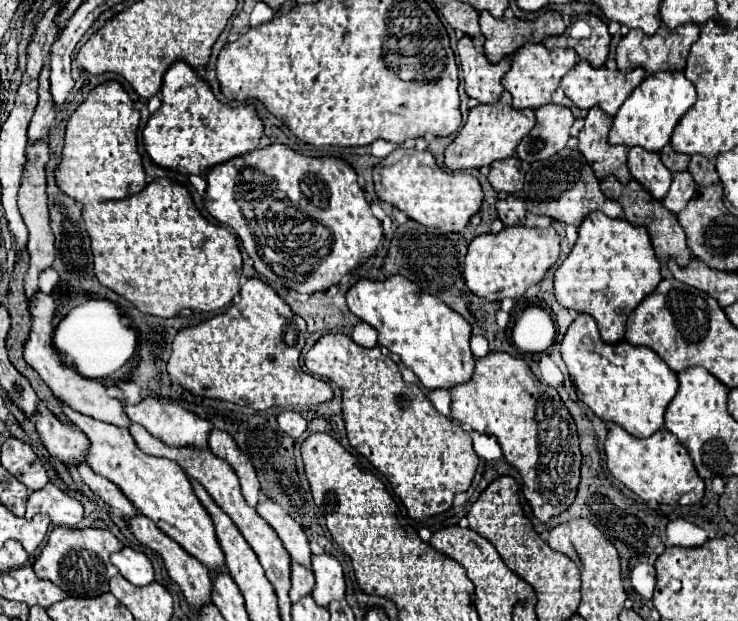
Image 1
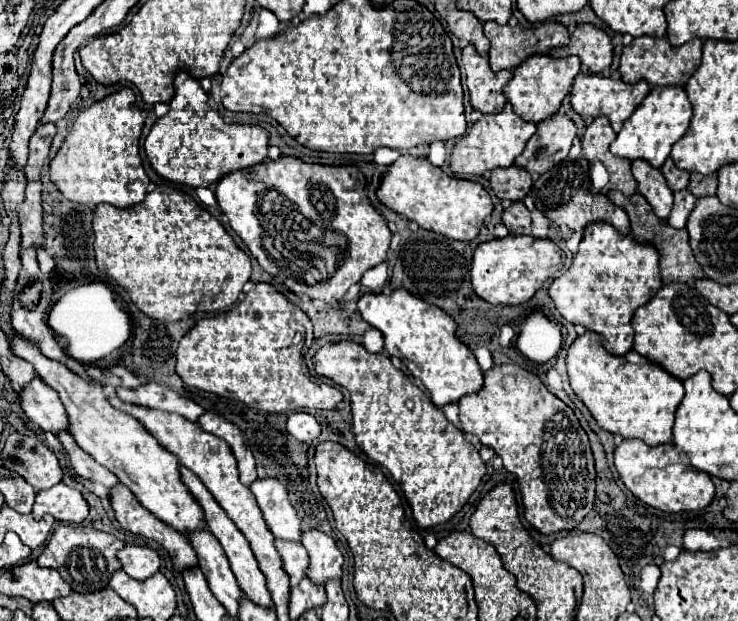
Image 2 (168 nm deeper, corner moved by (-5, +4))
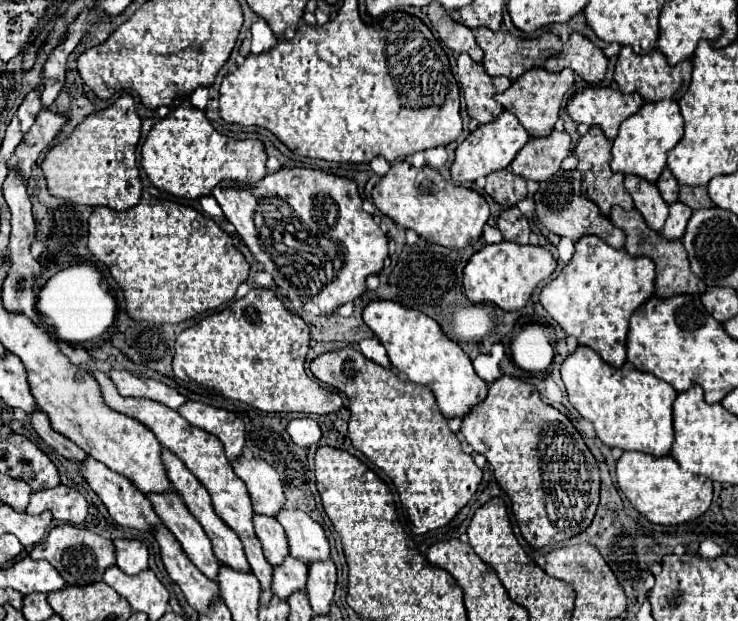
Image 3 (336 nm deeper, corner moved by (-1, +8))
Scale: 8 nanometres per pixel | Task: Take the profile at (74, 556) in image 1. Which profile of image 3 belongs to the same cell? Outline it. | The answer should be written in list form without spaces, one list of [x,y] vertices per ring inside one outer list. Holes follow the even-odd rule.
[[[63,523],[49,531],[47,539],[41,541],[31,553],[31,559],[45,559],[49,561],[59,575],[65,579],[67,585],[91,585],[103,577],[103,571],[115,565],[115,545],[111,539],[97,535],[89,529],[79,529],[75,525]]]

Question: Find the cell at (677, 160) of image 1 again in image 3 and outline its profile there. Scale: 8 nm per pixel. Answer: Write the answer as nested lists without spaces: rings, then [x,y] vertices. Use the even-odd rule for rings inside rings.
[[[667,167],[663,169],[661,177],[657,179],[657,187],[659,187],[659,191],[661,191],[661,195],[663,195],[663,199],[667,203],[677,201],[677,197],[679,197],[679,181],[673,177],[673,173]]]

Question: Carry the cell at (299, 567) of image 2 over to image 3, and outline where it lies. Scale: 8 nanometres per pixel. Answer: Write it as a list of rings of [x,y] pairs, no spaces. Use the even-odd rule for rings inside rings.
[[[253,515],[253,523],[255,523],[255,533],[263,545],[263,553],[267,557],[267,561],[277,567],[279,563],[283,563],[283,559],[289,555],[287,551],[287,535],[283,531],[283,527],[277,523],[277,519],[273,517],[265,517],[265,515]]]

